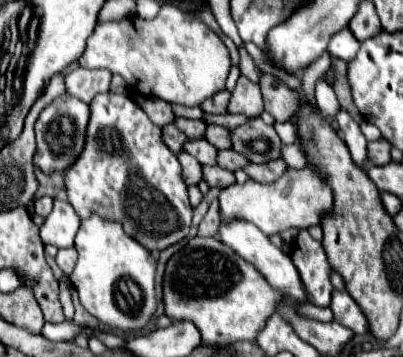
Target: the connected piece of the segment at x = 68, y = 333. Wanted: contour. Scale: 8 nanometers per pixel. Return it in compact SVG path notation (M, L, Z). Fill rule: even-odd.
M61 322L61 324L45 324L43 326L43 336L49 340L75 340L81 332L85 330L85 326L75 324L75 322Z

